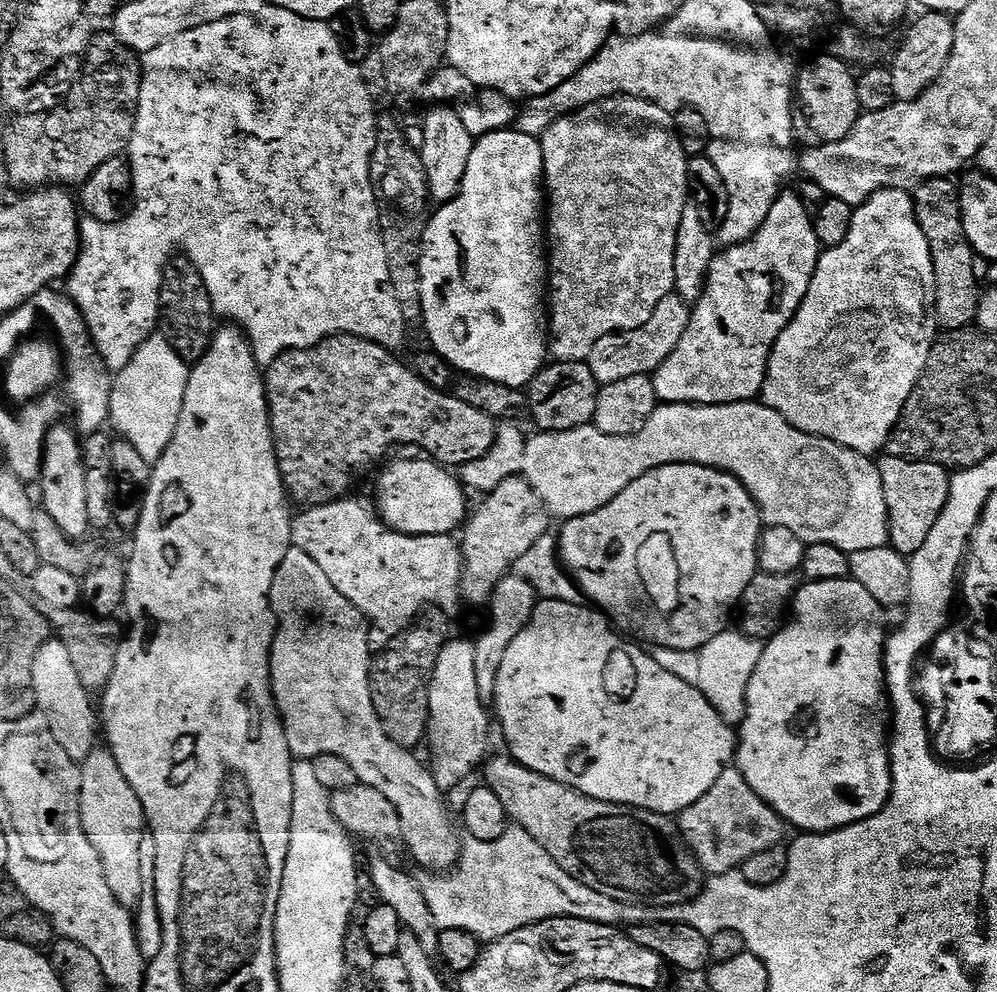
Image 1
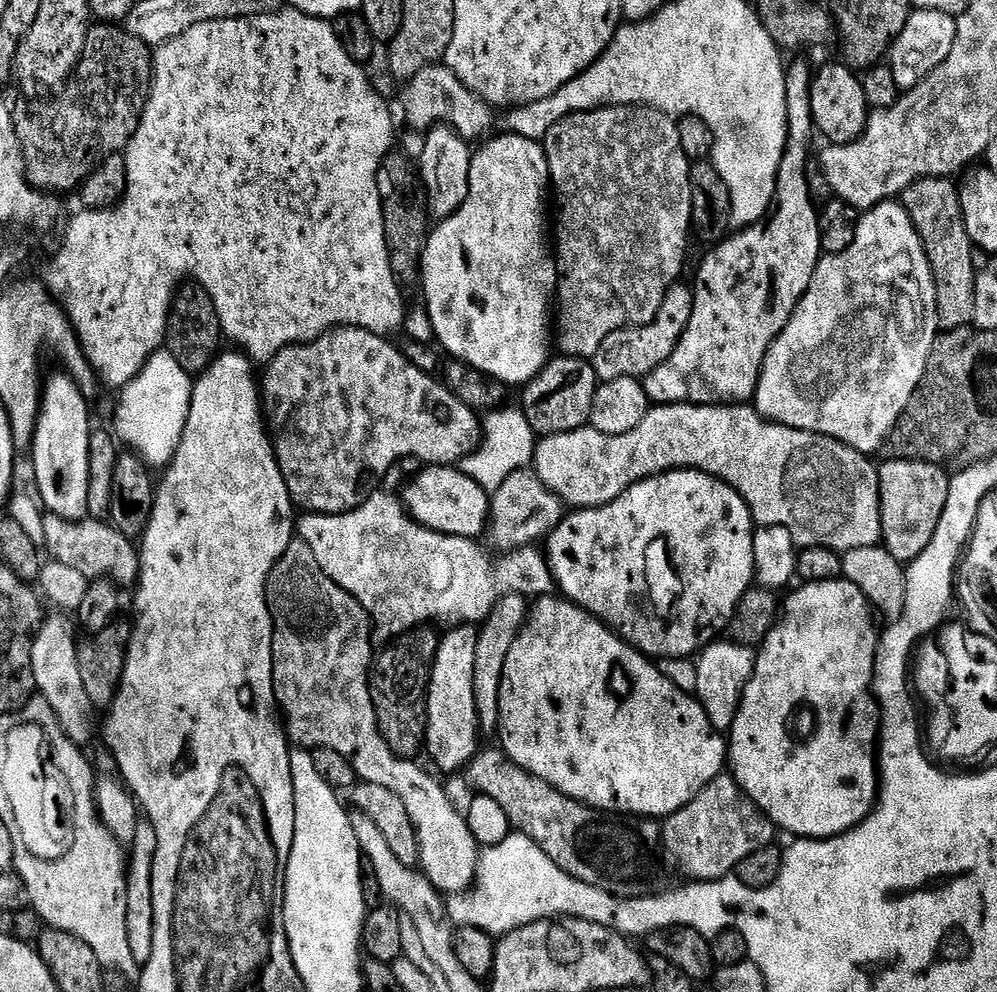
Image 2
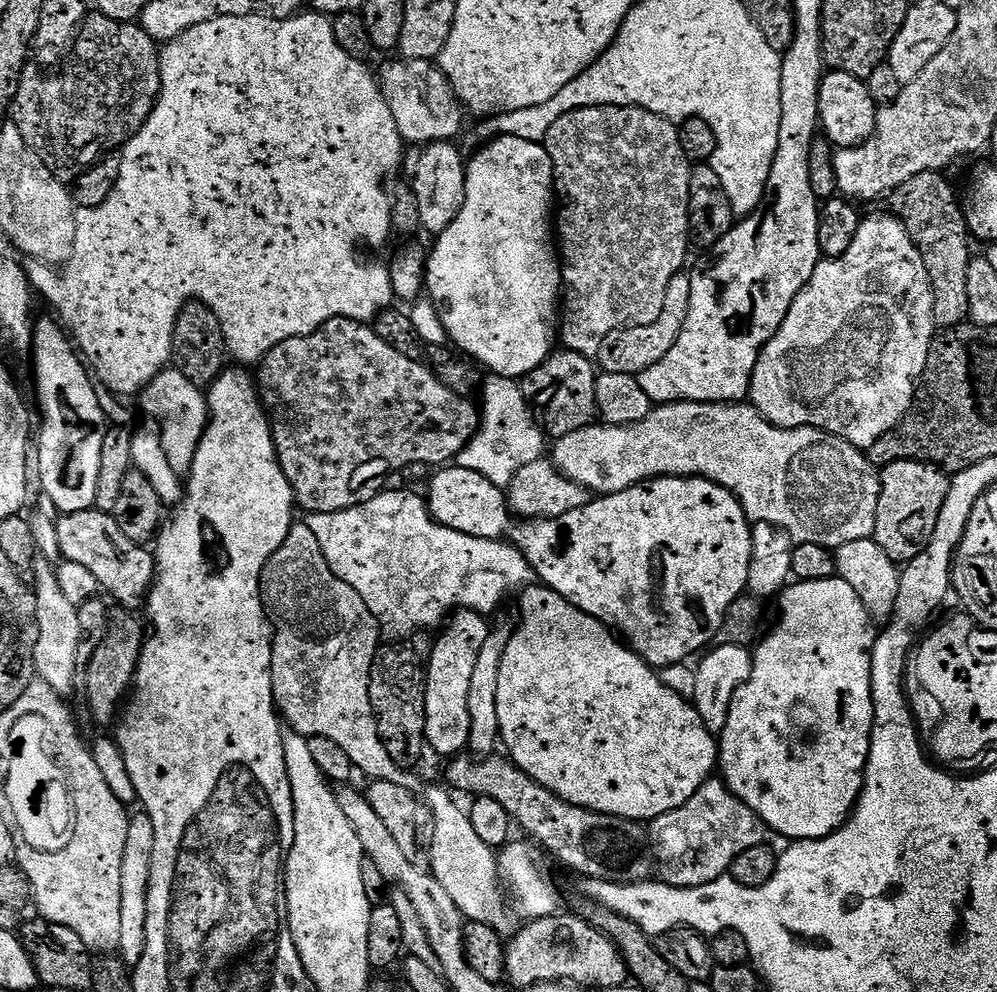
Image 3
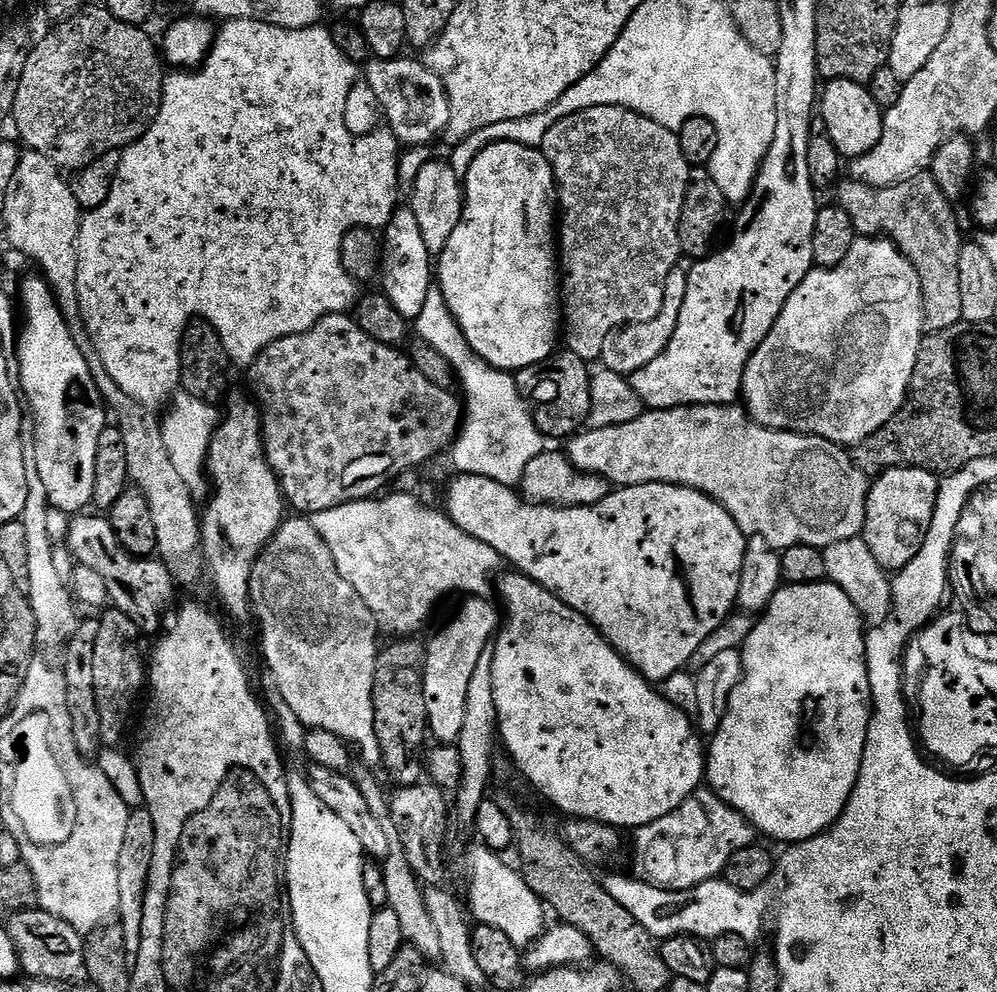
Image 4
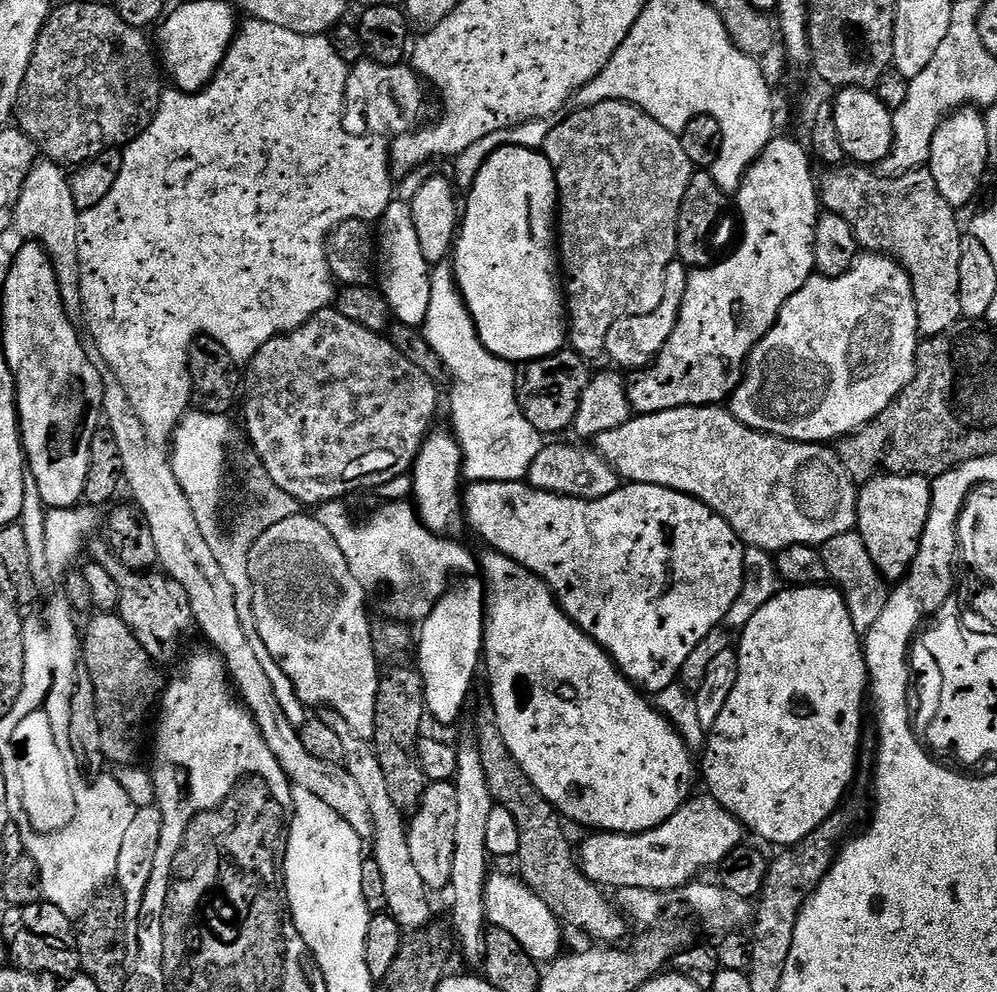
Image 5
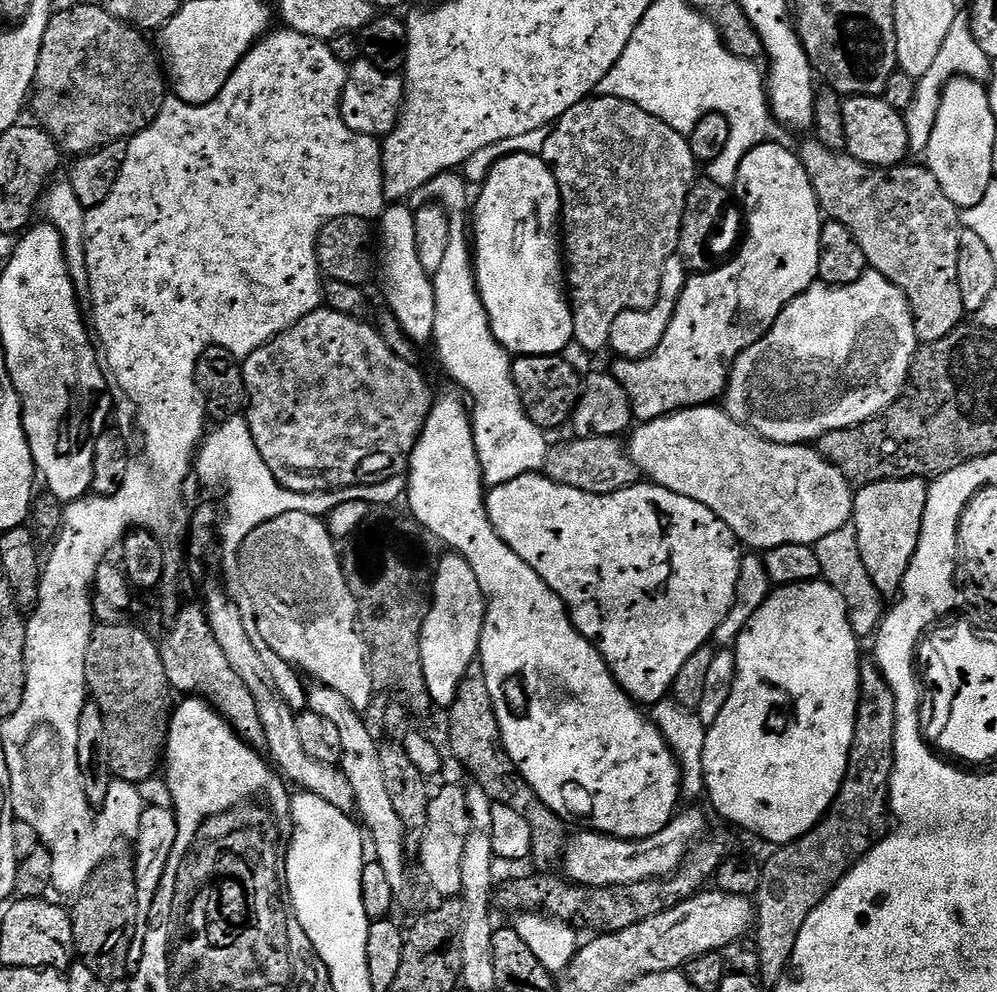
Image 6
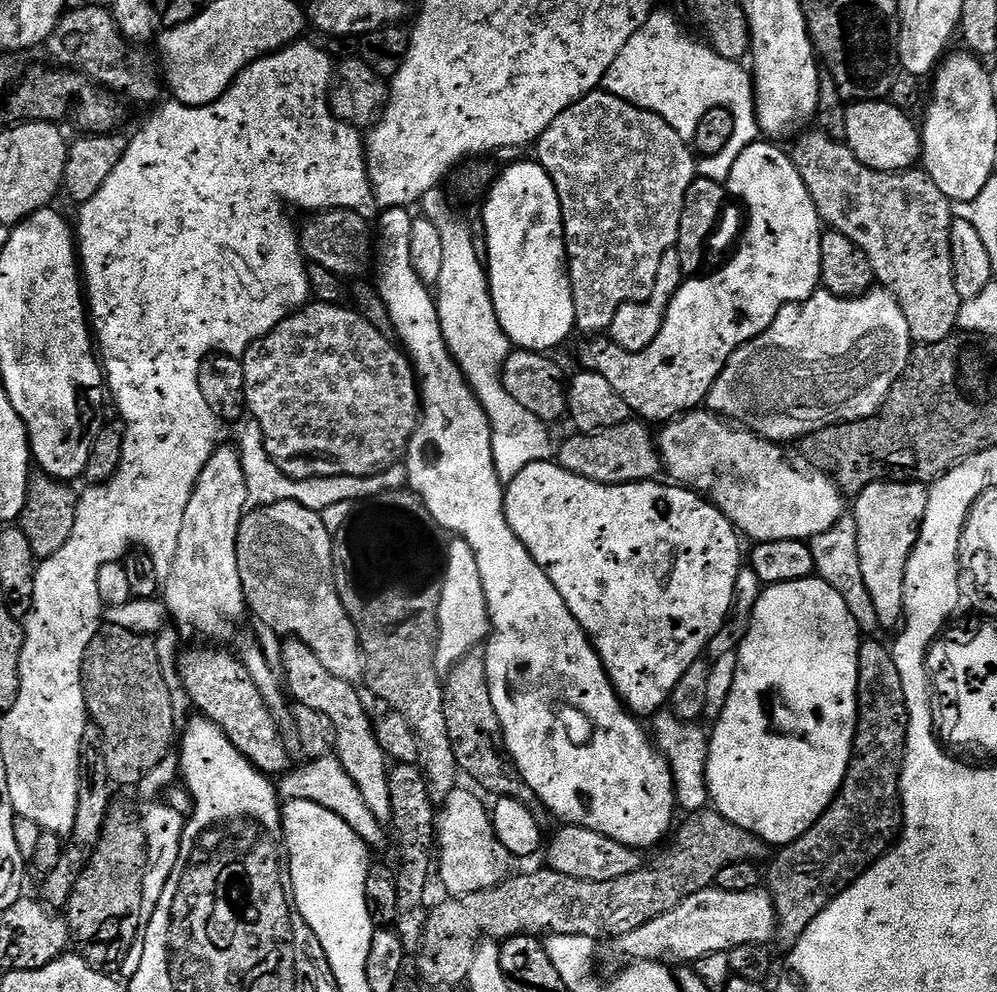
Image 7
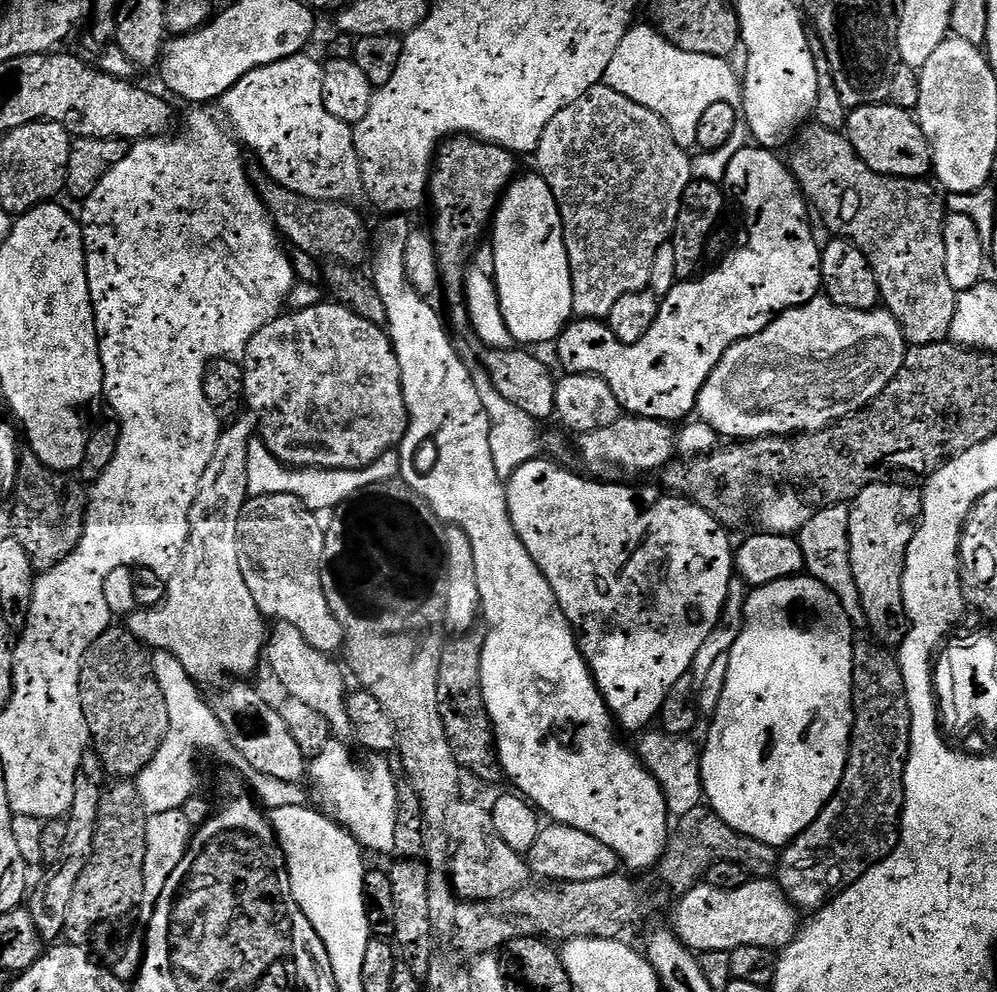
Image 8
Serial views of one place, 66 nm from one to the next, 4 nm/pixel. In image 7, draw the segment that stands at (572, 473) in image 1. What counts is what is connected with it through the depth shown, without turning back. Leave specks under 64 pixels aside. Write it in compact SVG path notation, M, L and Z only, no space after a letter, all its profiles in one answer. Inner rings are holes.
M693 410L671 422L665 423L661 428L664 429L658 432L658 447L660 449L660 462L663 471L665 473L669 472L673 476L671 479L677 485L690 488L692 491L699 492L707 497L711 503L715 504L716 509L736 527L736 531L741 537L747 538L749 536L752 542L762 544L774 542L775 540L803 540L808 542L811 541L812 537L828 530L834 522L840 520L841 516L845 515L846 508L844 508L844 503L846 503L846 497L841 492L840 487L836 485L835 479L829 476L827 472L816 468L799 455L796 455L797 457L791 456L784 449L787 447L781 446L779 443L765 440L763 436L757 436L756 433L747 431L739 426L733 426L729 421L717 416L711 410Z

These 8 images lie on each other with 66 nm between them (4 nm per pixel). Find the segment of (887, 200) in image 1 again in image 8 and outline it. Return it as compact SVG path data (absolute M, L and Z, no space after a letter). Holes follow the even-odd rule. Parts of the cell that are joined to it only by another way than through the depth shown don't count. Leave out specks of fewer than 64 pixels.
M817 298L811 300L809 304L803 304L801 308L791 308L776 317L776 321L766 330L754 334L750 338L740 340L726 350L724 357L718 362L718 366L706 378L706 386L698 396L696 403L696 412L703 423L709 424L716 432L717 437L733 436L731 439L736 442L745 440L755 440L762 436L791 436L793 434L803 434L806 432L818 432L829 424L835 424L837 420L843 420L844 417L852 415L854 412L861 411L873 402L880 399L882 390L896 377L898 370L904 361L906 351L906 341L898 322L887 310L850 310L835 304L833 300L827 298Z

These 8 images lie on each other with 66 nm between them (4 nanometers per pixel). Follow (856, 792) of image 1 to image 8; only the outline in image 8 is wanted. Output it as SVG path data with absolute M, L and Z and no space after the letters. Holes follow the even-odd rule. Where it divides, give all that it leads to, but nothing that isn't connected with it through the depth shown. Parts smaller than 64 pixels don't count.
M807 574L791 576L778 582L770 582L761 588L751 589L747 593L744 606L745 625L742 634L738 634L738 642L728 653L728 669L726 670L726 686L722 690L722 702L718 702L718 710L710 717L712 724L708 728L708 741L702 744L700 769L704 783L704 799L707 807L726 822L734 830L746 834L750 838L758 838L758 842L768 844L777 850L798 839L811 824L822 814L822 810L830 802L830 798L838 790L848 765L848 747L852 744L852 649L854 647L854 629L846 618L838 598L822 582L812 579Z

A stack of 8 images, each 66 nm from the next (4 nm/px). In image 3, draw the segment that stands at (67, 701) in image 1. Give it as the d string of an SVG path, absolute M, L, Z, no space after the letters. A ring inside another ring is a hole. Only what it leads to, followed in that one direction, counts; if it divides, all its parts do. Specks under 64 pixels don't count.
M37 559L32 567L31 575L36 576L34 591L36 593L36 621L38 622L38 638L34 646L34 662L36 676L44 680L60 696L67 697L68 691L76 684L76 659L78 658L78 606L69 602L58 587L56 569L50 561Z

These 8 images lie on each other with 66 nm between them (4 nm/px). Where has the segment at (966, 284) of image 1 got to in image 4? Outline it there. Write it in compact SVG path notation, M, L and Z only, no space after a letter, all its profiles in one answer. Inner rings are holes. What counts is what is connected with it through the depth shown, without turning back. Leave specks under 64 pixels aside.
M921 174L918 176L911 176L909 180L903 180L897 184L890 185L889 188L875 188L869 184L863 184L857 180L848 178L839 185L838 193L840 192L840 200L838 200L838 207L846 210L846 214L850 214L850 222L854 222L857 233L864 238L887 238L893 241L900 253L904 255L908 261L914 266L914 270L918 270L918 278L922 282L922 298L924 299L924 326L928 332L941 332L947 328L953 328L955 324L962 321L962 286L958 282L958 254L960 253L960 246L962 237L960 237L960 224L956 221L956 212L953 201L948 199L946 194L942 194L942 190L938 186L938 182L930 174Z

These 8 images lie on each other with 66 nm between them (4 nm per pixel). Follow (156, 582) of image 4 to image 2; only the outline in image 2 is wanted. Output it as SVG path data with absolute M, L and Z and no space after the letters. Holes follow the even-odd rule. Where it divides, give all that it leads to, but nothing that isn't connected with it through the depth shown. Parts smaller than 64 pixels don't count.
M45 515L41 522L40 532L46 534L44 548L51 559L70 566L91 582L97 578L115 580L117 585L135 582L140 576L140 554L137 545L129 537L103 520L85 518L67 520L61 516Z

